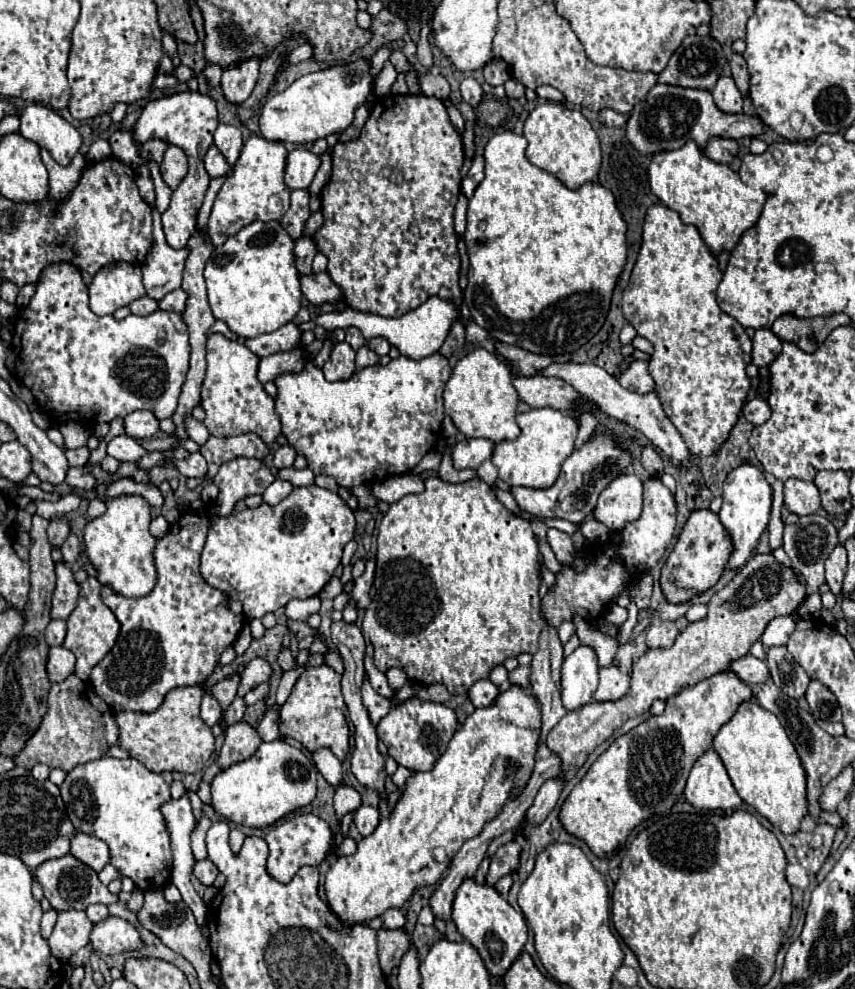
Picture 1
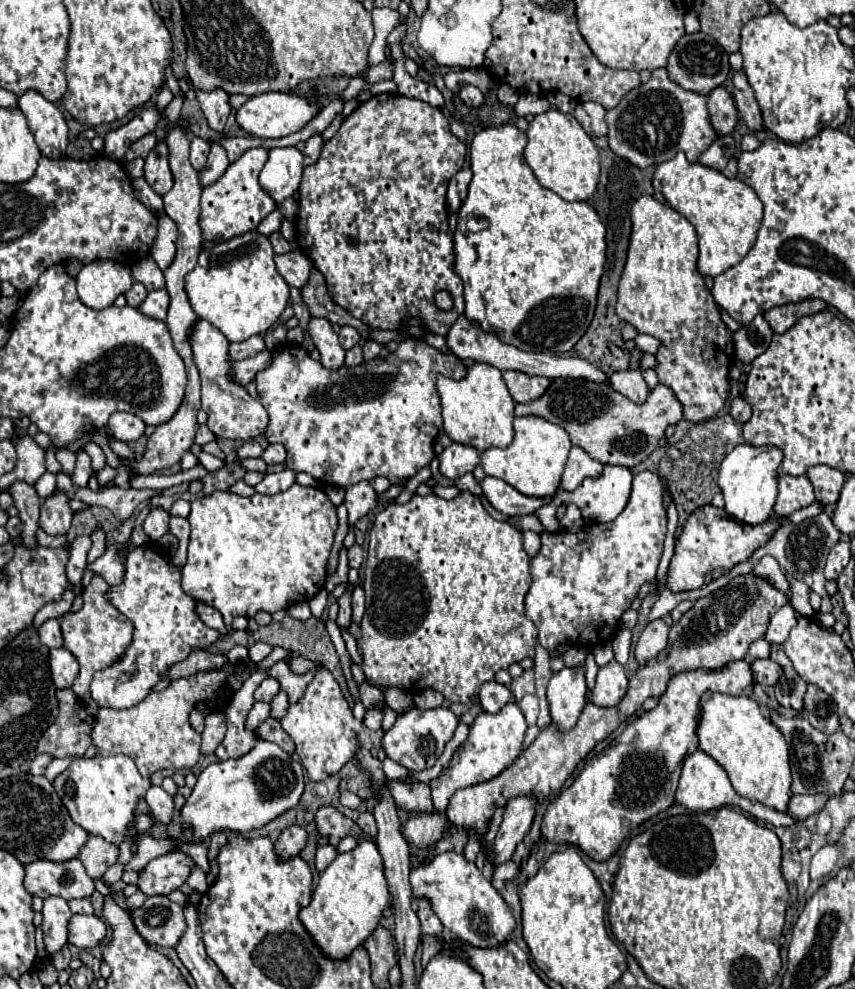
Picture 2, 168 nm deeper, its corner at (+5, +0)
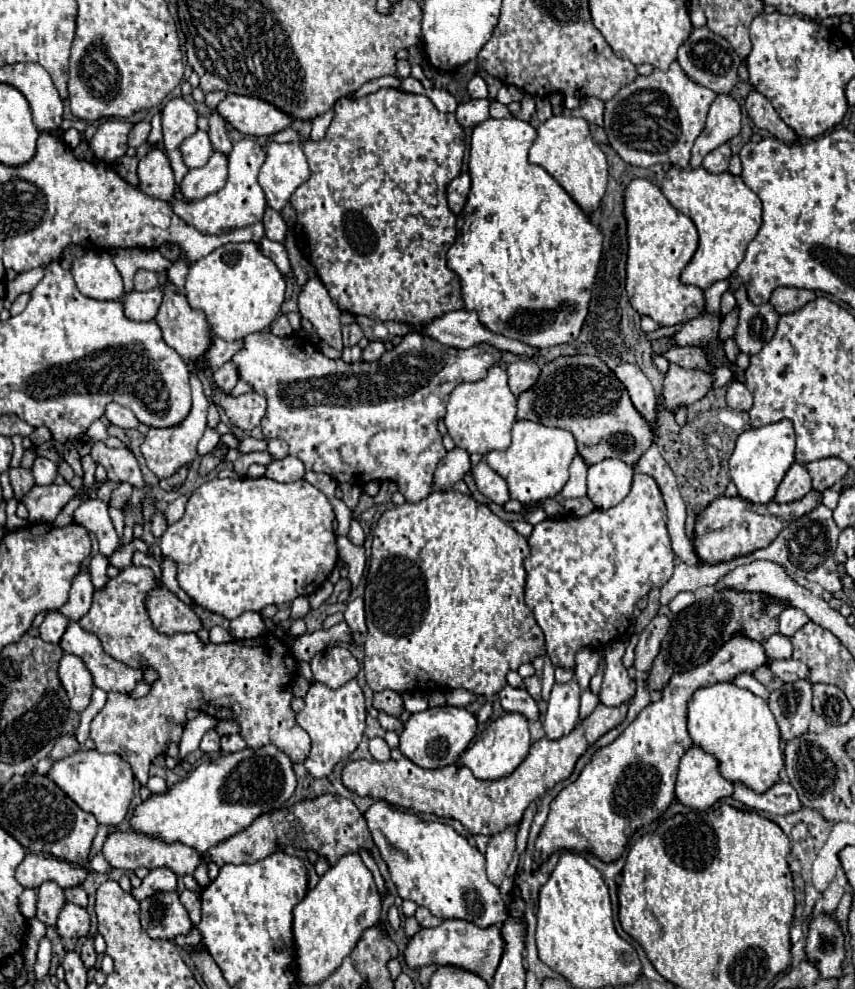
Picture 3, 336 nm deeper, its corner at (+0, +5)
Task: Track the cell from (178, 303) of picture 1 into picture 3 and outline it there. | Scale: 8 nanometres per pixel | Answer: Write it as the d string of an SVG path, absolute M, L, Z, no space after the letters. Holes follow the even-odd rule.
M152 288L148 292L128 292L124 294L124 312L130 320L144 322L152 320L158 312L158 306L162 302L162 290Z

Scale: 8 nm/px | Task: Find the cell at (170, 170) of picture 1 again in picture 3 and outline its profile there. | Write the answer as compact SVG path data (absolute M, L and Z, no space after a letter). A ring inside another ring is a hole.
M152 150L138 162L138 180L138 188L146 192L146 196L154 196L158 200L174 198L176 182L164 152Z

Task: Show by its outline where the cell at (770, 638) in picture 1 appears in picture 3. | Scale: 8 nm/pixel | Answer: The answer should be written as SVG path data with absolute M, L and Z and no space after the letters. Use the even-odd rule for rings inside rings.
M786 608L782 614L780 614L780 634L784 636L794 636L810 618L802 612L802 610L796 610L796 608Z

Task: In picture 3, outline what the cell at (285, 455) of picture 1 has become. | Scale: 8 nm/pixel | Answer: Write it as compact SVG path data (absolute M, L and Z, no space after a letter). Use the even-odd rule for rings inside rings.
M268 440L268 452L272 458L288 456L288 444L284 440Z

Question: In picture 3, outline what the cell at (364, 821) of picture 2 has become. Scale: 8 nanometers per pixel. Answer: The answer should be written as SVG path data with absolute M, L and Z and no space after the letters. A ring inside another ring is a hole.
M376 800L364 812L364 818L402 900L412 900L416 906L428 908L440 920L462 918L480 928L506 920L508 914L502 894L486 878L484 854L450 824L426 822L386 800Z

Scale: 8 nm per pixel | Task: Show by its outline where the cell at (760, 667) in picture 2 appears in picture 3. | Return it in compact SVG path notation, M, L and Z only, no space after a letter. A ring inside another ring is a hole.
M770 660L770 670L782 680L782 682L794 682L794 680L808 680L810 670L800 660Z

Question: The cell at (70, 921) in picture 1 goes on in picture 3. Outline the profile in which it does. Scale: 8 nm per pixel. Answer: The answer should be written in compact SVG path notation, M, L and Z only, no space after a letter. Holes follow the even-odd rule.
M46 882L36 888L36 896L36 918L46 926L54 926L60 908L66 904L62 888L54 882Z

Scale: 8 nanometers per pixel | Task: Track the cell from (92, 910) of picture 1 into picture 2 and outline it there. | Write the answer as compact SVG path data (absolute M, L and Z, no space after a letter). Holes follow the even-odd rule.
M71 899L69 907L73 913L85 913L85 915L93 913L93 905L89 899Z

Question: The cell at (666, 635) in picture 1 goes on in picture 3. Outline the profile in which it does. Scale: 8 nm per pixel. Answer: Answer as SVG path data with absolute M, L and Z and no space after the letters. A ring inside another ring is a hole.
M654 616L652 622L640 632L638 644L636 644L636 658L634 668L640 672L650 672L654 658L660 652L660 642L666 636L670 628L670 620L666 616Z

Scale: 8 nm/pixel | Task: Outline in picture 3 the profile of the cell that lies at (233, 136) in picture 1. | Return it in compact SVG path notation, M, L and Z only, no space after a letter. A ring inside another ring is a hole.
M214 152L206 166L188 170L188 174L180 182L180 192L186 200L202 200L208 194L214 194L224 188L226 174L228 174L228 158L220 152Z

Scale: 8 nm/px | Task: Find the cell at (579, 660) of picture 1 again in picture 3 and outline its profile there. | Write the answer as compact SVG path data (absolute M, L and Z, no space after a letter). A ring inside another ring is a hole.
M570 680L568 684L556 684L552 688L548 710L542 722L546 738L558 740L562 736L568 736L578 722L578 708L580 708L580 688L576 680Z

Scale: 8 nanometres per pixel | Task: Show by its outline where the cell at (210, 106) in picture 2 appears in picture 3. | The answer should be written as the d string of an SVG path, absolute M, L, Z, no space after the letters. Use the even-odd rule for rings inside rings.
M214 112L210 116L210 130L208 130L208 136L210 136L210 142L214 146L216 152L222 152L222 154L230 154L230 148L232 148L232 142L226 134L226 128L224 128L224 120Z

